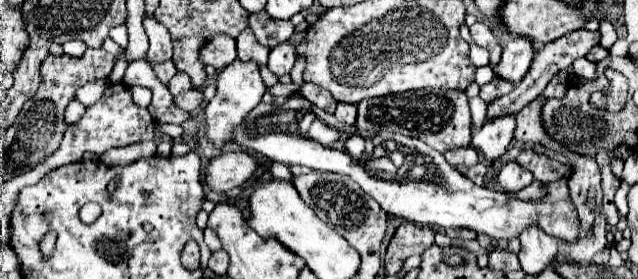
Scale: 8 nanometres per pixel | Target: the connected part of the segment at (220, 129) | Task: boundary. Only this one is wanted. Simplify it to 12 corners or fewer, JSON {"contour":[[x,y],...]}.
{"contour":[[256,61],[224,67],[204,109],[210,143],[232,129],[262,101]]}

